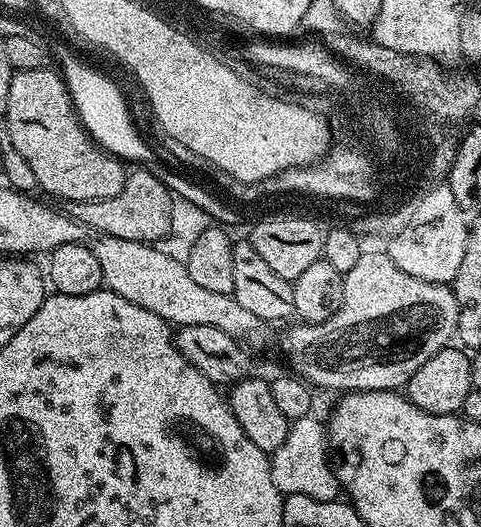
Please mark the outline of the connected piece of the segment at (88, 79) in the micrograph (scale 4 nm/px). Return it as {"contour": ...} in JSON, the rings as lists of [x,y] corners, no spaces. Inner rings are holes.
{"contour":[[[70,51],[60,52],[58,63],[60,74],[66,80],[66,88],[70,90],[70,95],[74,98],[74,110],[78,112],[78,117],[90,138],[99,147],[123,161],[135,159],[138,162],[135,164],[149,164],[146,162],[155,155],[156,151],[151,140],[146,138],[143,128],[141,126],[138,128],[140,119],[133,115],[136,99],[126,96],[118,88],[118,83],[112,76],[89,67],[84,60],[77,59]]]}

